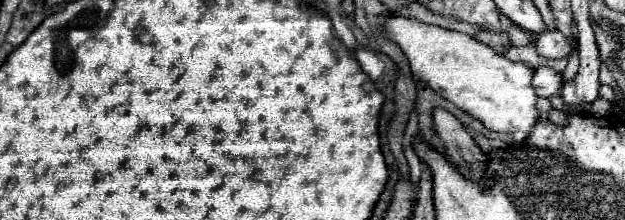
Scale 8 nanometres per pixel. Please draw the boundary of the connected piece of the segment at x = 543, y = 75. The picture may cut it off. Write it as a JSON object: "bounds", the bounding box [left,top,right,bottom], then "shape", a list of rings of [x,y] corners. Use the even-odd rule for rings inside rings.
{"bounds":[532,67,564,97],"shape":[[[538,67],[534,73],[532,85],[538,97],[554,97],[554,95],[560,95],[564,81],[562,81],[562,75],[556,73],[552,67]]]}

